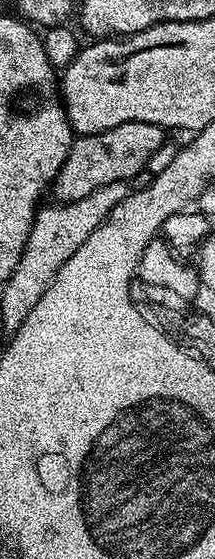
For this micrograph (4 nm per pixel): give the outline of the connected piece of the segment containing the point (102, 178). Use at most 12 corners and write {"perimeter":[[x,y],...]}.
{"perimeter":[[155,123],[78,135],[52,195],[134,181],[167,142]]}

